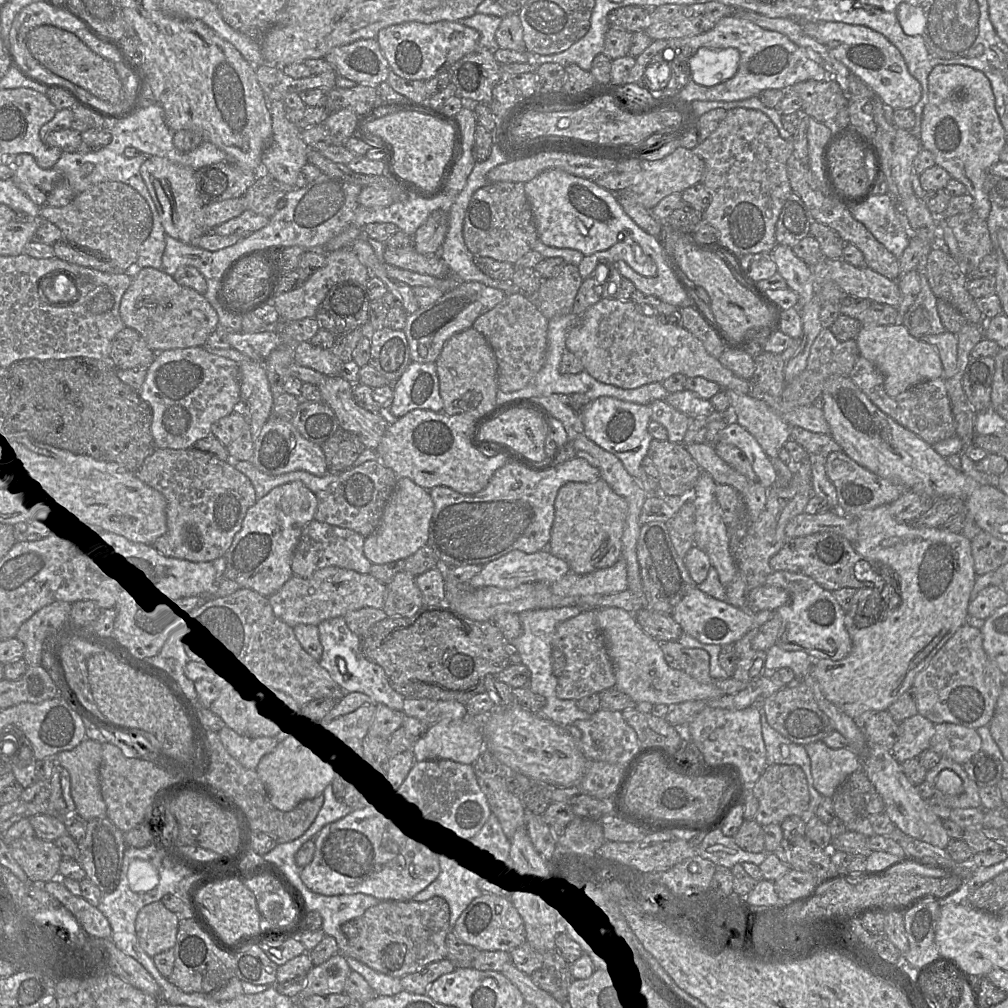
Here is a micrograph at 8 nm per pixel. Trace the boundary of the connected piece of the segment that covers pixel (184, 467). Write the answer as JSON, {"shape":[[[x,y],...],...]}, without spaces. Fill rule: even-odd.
{"shape":[[[194,447],[156,448],[133,473],[142,482],[160,492],[167,501],[167,531],[154,542],[153,546],[168,557],[191,562],[212,562],[223,556],[231,546],[234,536],[242,528],[247,510],[257,501],[251,481],[234,466],[233,461],[220,460],[215,455]]]}

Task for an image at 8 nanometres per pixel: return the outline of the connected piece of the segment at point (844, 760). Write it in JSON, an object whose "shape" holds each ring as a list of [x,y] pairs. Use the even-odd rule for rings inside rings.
{"shape":[[[823,741],[804,746],[810,759],[815,789],[831,798],[837,788],[854,772],[862,769],[862,758],[849,747],[832,749]]]}

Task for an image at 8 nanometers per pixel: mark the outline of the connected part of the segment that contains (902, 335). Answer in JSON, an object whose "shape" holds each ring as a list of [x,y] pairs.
{"shape":[[[903,324],[862,327],[856,337],[860,356],[872,362],[884,376],[884,388],[896,397],[909,388],[943,377],[943,366],[936,349],[913,337]]]}

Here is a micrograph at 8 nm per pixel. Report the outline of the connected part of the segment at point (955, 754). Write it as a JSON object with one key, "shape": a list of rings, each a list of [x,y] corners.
{"shape":[[[953,723],[935,724],[930,750],[963,765],[981,750],[982,740],[974,728]]]}

